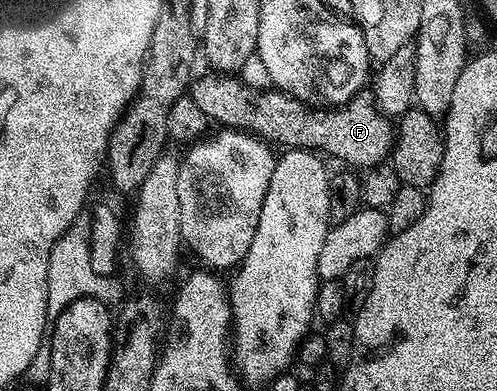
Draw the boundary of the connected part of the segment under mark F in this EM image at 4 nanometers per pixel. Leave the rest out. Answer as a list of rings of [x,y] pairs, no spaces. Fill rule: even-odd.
[[[208,72],[202,77],[200,74],[190,84],[187,96],[195,99],[203,115],[207,115],[210,122],[218,126],[252,133],[273,147],[281,145],[285,149],[320,151],[326,158],[338,157],[346,161],[349,164],[346,166],[361,165],[362,170],[382,164],[392,154],[395,144],[394,122],[377,110],[368,92],[354,92],[345,105],[314,107],[295,99],[290,93],[282,93],[280,89],[253,89],[240,76]]]

